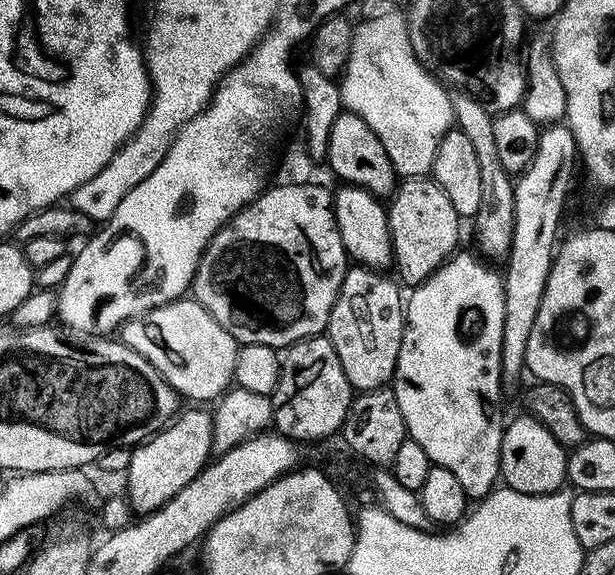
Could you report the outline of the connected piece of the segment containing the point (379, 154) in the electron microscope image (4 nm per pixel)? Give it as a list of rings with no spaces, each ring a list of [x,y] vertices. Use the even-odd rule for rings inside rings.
[[[344,110],[341,111],[338,118],[334,118],[334,126],[330,130],[330,146],[328,147],[328,155],[326,157],[327,164],[329,170],[337,176],[337,181],[343,182],[345,185],[360,187],[374,197],[389,197],[395,191],[398,183],[398,173],[390,162],[389,155],[386,154],[386,148],[379,141],[378,134],[374,134],[374,130],[370,130],[370,126],[366,126],[366,122],[357,112]]]

